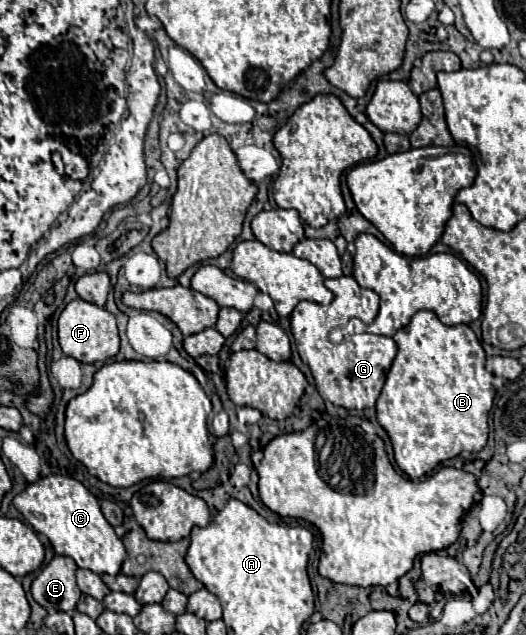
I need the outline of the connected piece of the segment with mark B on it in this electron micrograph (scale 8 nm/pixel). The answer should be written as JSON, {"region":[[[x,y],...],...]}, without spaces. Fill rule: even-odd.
{"region":[[[418,311],[412,321],[398,329],[392,339],[398,345],[398,355],[376,401],[376,413],[378,423],[386,429],[392,441],[396,465],[410,479],[418,479],[430,473],[442,461],[452,459],[462,451],[480,451],[488,439],[488,413],[494,403],[494,375],[486,371],[486,353],[474,331],[468,325],[448,327],[432,311]]]}

